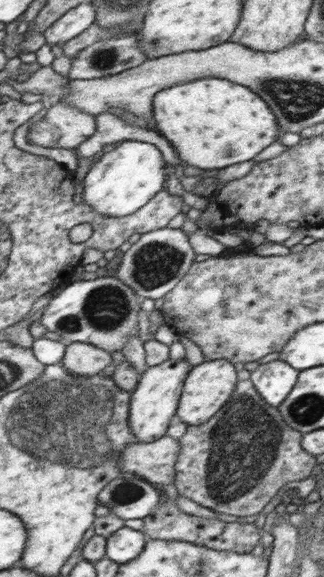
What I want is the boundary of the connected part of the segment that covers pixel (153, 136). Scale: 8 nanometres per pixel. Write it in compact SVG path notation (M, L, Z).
M104 112L96 115L96 133L76 147L76 152L81 157L92 157L100 153L106 145L116 141L143 141L157 145L162 151L165 161L176 167L181 161L179 153L169 139L166 139L160 131L154 127L130 125L126 119Z

